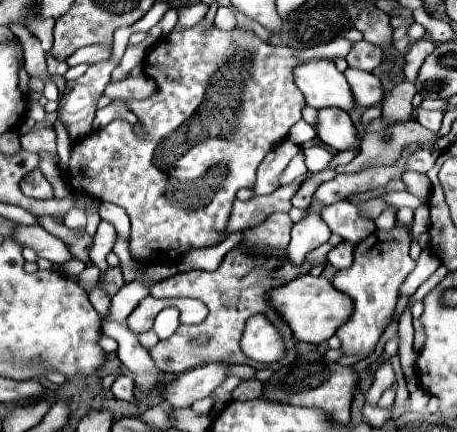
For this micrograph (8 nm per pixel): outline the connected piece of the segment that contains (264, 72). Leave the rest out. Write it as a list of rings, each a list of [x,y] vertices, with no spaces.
[[[202,19],[198,25],[182,31],[182,33],[170,33],[164,39],[160,39],[160,43],[150,51],[150,55],[144,61],[144,73],[154,77],[158,91],[144,99],[144,101],[128,101],[128,105],[132,107],[134,113],[138,113],[140,125],[144,129],[144,137],[136,135],[132,131],[132,125],[126,121],[112,121],[108,123],[104,129],[92,131],[90,135],[82,137],[80,141],[76,141],[72,145],[70,151],[70,161],[66,165],[60,165],[60,173],[64,177],[64,181],[74,187],[74,189],[82,189],[82,193],[100,199],[100,201],[108,201],[114,203],[118,207],[124,207],[130,221],[132,221],[132,229],[130,229],[130,249],[132,255],[136,259],[142,261],[178,261],[182,255],[186,255],[192,249],[200,249],[200,247],[212,247],[218,245],[222,241],[222,235],[226,233],[228,227],[228,219],[232,213],[232,203],[236,201],[236,191],[238,189],[252,189],[256,185],[256,169],[260,165],[260,161],[266,157],[268,149],[272,149],[272,145],[280,143],[282,139],[286,139],[288,129],[298,123],[302,119],[302,109],[306,107],[306,99],[302,95],[302,91],[296,87],[294,83],[294,67],[298,67],[300,63],[306,63],[310,59],[338,59],[338,57],[346,57],[352,49],[352,41],[344,39],[344,37],[336,37],[336,41],[330,41],[328,45],[318,45],[312,49],[288,49],[288,47],[276,47],[270,43],[264,43],[262,39],[258,39],[252,31],[242,31],[242,29],[230,29],[230,31],[222,31],[218,27],[212,27],[212,31],[206,35],[206,21]]]

